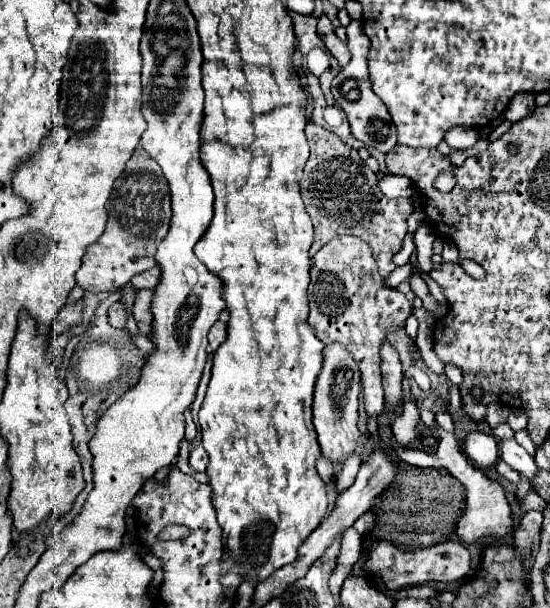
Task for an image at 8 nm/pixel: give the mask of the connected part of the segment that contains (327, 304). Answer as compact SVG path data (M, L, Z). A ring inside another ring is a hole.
M355 236L333 238L315 254L307 296L309 326L313 326L315 336L323 344L339 342L351 352L361 372L367 414L379 416L383 412L379 348L385 342L387 332L403 328L403 322L413 312L411 302L399 290L383 284L383 278L377 274L377 262L371 256L371 248Z

